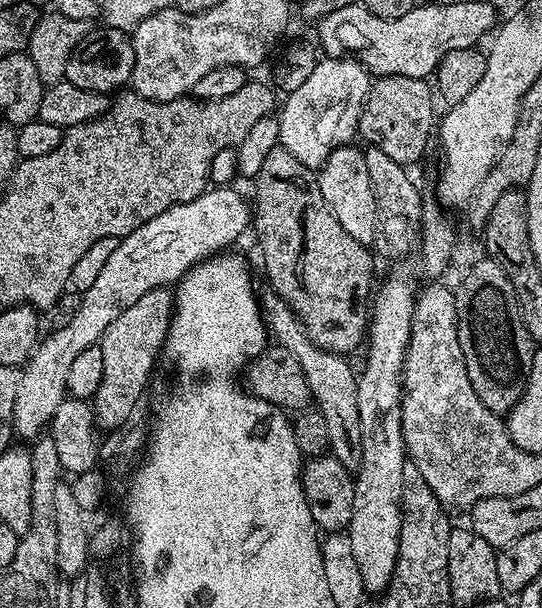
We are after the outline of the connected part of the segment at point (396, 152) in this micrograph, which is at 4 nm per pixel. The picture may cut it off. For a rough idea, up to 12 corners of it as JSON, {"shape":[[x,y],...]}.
{"shape":[[378,76],[360,140],[413,167],[435,133],[426,79]]}

